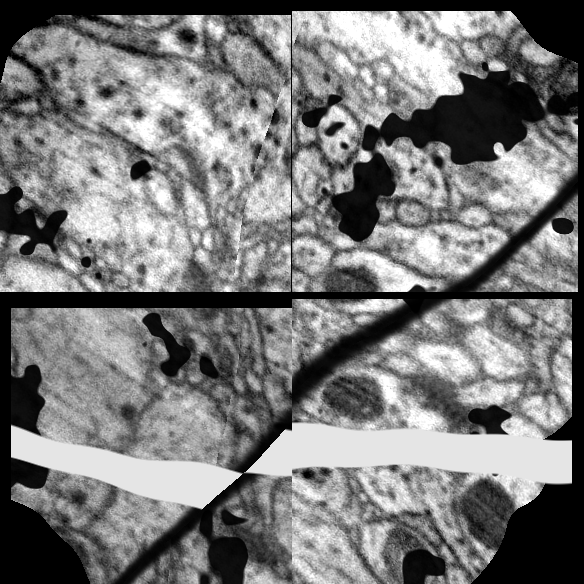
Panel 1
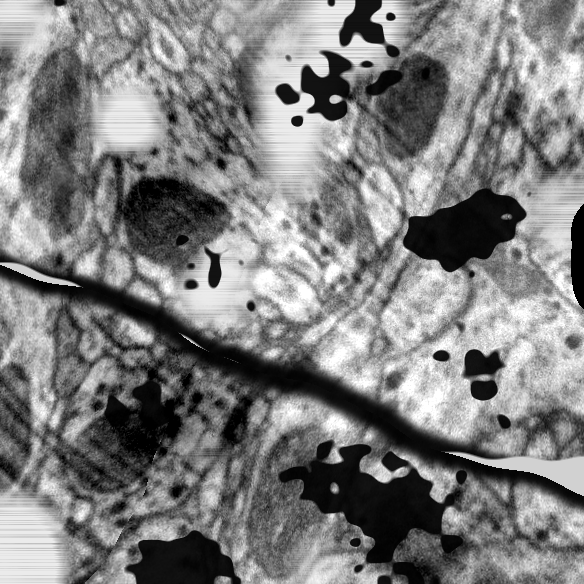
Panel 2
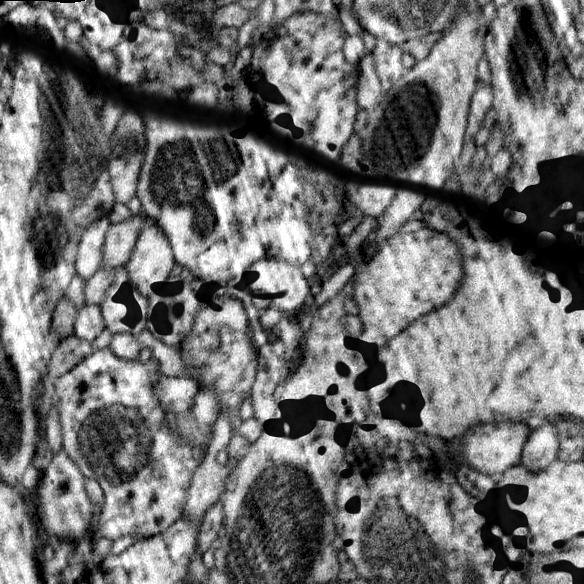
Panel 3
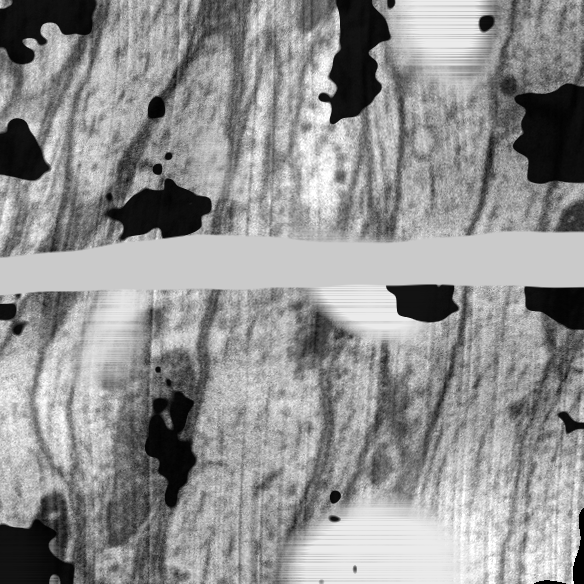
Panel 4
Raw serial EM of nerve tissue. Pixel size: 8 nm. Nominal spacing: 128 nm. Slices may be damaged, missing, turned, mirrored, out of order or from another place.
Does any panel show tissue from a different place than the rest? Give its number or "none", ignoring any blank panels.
4

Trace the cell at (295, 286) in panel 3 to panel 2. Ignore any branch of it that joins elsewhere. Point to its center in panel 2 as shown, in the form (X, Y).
(289, 291)

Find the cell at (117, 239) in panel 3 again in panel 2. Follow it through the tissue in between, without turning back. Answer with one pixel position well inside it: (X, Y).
(117, 271)

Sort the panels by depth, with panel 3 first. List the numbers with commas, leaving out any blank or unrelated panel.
3, 2, 1

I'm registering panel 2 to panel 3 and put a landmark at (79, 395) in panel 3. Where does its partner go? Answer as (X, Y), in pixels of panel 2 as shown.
(76, 411)

